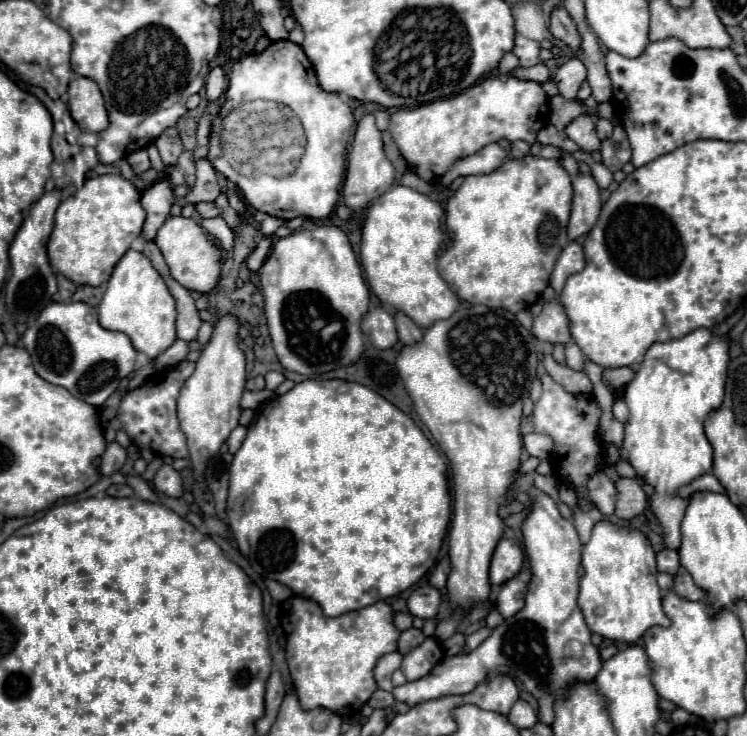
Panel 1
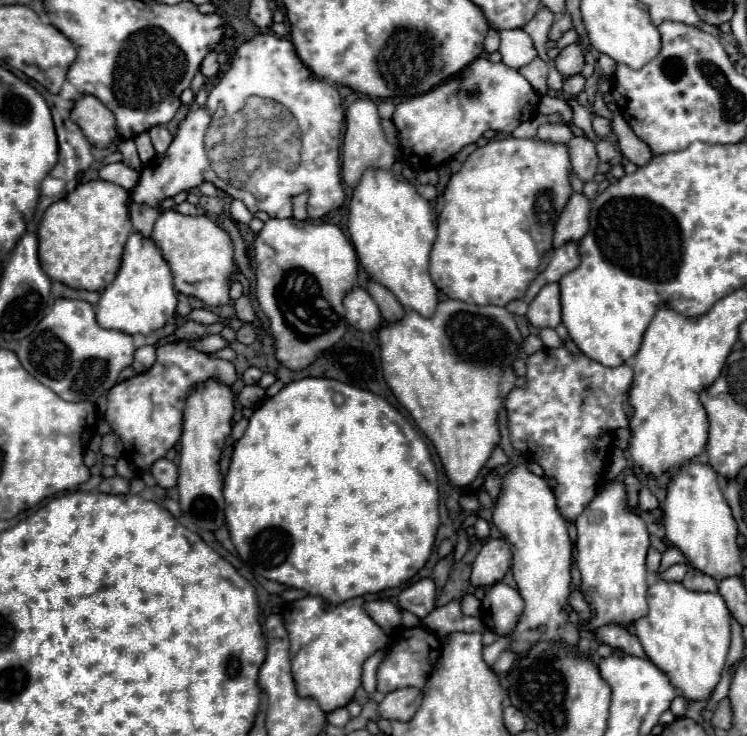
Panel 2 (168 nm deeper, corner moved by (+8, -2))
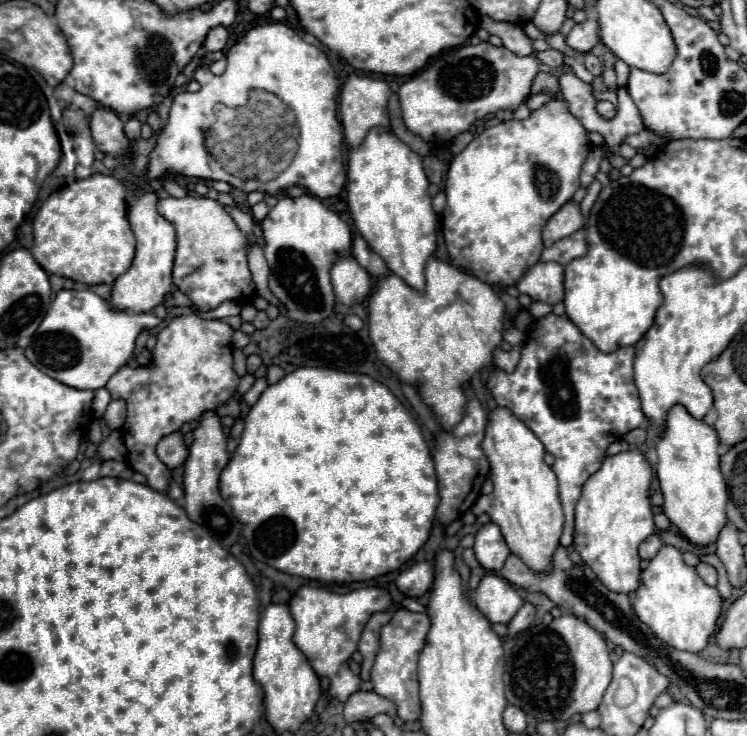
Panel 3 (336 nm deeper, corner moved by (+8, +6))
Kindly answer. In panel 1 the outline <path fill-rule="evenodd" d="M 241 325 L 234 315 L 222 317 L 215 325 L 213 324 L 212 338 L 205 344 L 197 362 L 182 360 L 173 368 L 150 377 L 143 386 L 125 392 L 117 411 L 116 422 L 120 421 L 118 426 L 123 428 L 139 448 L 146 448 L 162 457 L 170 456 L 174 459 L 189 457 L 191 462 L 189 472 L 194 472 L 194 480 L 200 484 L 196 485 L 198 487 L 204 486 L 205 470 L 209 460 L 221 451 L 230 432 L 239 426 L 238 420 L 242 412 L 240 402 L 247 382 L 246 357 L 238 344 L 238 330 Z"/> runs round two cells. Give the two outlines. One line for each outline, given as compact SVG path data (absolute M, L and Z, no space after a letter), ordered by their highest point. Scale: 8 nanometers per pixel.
M226 315L213 324L212 338L205 344L195 362L194 373L183 384L178 395L177 418L187 439L191 462L189 472L194 472L194 480L200 484L196 485L198 487L204 486L209 460L221 451L230 432L239 426L240 402L247 382L246 357L238 344L241 325L234 315Z
M182 360L173 368L150 377L143 386L125 392L118 408L116 422L139 448L146 448L158 456L174 459L188 458L187 439L177 418L177 400L186 380L194 373L195 362Z

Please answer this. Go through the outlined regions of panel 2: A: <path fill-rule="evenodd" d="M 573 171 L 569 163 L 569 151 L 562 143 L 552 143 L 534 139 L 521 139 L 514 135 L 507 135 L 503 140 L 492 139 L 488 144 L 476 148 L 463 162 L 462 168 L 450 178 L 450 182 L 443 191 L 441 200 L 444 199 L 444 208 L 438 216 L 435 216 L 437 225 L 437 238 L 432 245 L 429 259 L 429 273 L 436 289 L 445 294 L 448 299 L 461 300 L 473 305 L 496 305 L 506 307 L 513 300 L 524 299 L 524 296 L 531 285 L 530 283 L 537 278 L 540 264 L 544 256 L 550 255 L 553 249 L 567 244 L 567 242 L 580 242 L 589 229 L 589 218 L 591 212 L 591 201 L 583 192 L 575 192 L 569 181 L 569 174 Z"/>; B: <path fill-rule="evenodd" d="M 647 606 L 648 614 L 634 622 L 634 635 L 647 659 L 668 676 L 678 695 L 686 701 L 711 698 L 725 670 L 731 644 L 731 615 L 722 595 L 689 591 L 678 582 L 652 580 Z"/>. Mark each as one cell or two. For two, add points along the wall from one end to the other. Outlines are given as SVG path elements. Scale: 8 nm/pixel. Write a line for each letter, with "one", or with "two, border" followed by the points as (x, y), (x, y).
A: two, border (573, 191), (555, 221), (552, 236), (553, 248)
B: one

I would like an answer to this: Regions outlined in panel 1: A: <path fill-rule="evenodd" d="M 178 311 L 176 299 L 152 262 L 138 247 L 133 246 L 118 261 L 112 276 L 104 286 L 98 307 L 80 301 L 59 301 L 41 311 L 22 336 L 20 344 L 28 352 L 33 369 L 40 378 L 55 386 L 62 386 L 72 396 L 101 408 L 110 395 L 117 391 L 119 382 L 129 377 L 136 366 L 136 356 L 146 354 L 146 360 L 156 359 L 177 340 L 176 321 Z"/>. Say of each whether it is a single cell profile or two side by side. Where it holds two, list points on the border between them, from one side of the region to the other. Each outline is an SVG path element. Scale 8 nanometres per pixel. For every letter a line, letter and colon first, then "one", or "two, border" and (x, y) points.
A: two, border (97, 307), (98, 321), (108, 329), (121, 331), (140, 354)

